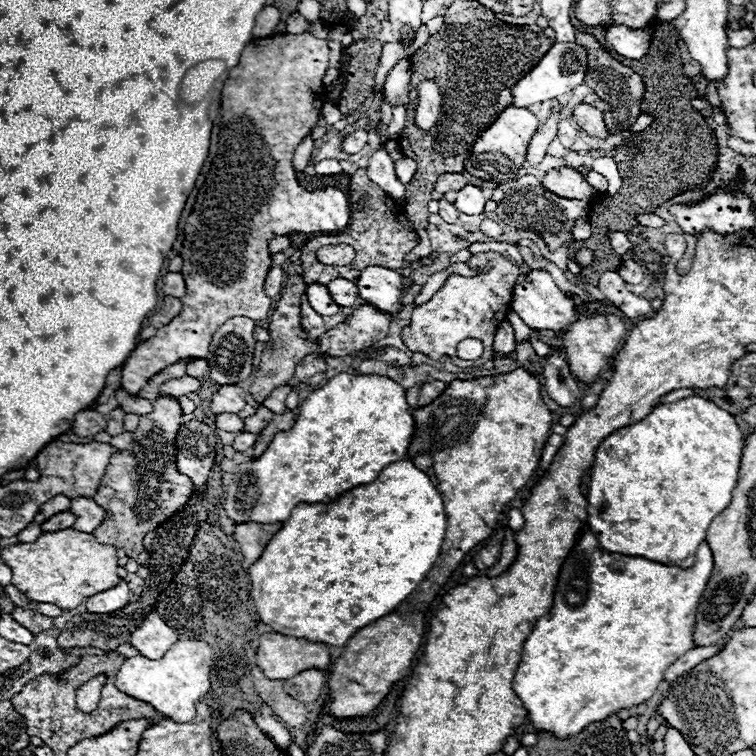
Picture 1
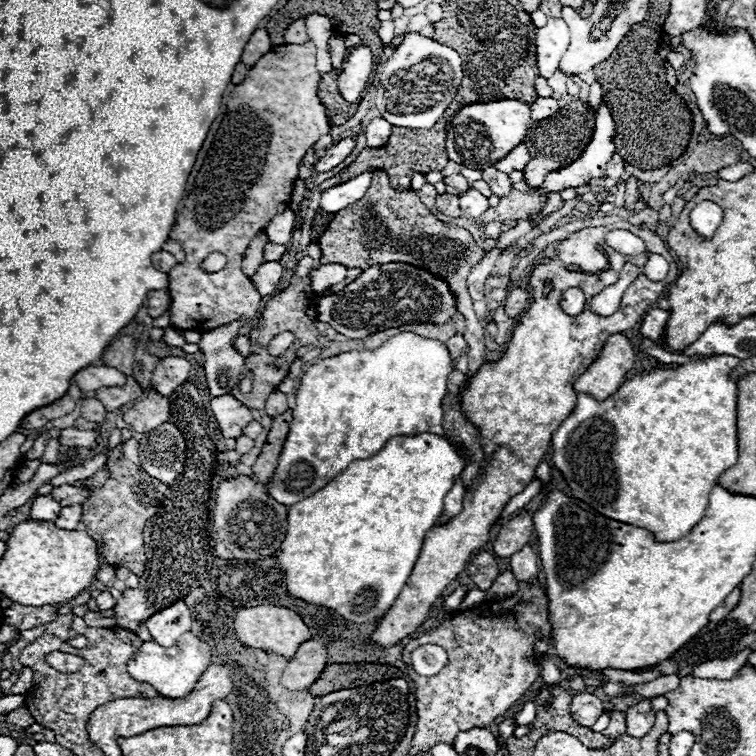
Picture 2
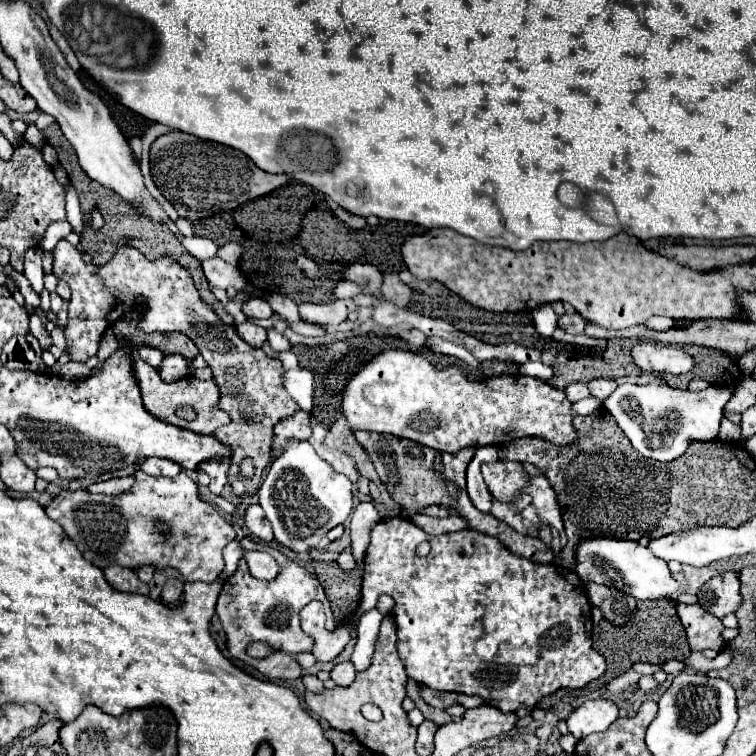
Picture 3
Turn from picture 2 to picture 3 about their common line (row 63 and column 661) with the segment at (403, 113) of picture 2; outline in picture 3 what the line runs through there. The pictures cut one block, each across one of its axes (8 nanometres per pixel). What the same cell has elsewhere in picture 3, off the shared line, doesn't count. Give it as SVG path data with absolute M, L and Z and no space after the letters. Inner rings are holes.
M620 384L606 400L604 408L614 416L618 426L624 430L632 446L646 458L670 462L682 456L688 442L708 442L718 436L722 408L732 398L728 388L708 386L700 392L670 388L668 384Z

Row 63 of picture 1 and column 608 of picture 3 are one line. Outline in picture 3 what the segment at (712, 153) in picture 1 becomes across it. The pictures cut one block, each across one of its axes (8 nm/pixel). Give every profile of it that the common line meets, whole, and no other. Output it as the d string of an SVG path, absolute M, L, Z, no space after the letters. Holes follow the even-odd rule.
M638 602L630 622L624 626L614 626L608 624L608 620L602 620L602 628L594 630L594 648L600 650L602 656L606 656L608 668L606 672L588 684L588 690L598 690L612 678L624 674L630 666L636 662L648 662L648 664L662 664L666 660L684 660L690 654L688 642L686 642L686 632L684 626L680 624L680 618L676 614L676 606L670 602Z

